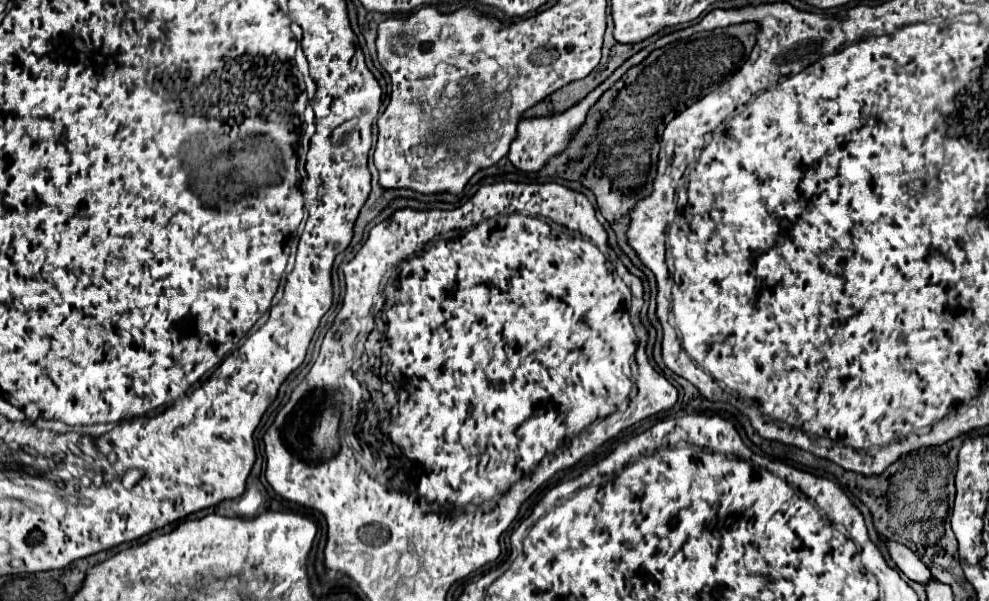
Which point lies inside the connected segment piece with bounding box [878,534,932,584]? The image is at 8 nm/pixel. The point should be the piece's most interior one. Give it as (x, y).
(906, 560)

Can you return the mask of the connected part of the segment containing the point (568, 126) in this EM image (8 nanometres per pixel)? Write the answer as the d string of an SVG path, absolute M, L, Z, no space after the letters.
M606 80L602 82L602 86L596 86L586 98L582 98L580 102L576 102L574 106L570 106L568 110L564 112L558 112L558 114L550 114L550 116L532 116L532 118L522 118L518 122L518 136L512 140L510 144L510 152L508 152L508 158L510 162L518 168L518 170L524 170L524 172L536 172L540 170L550 156L562 152L570 140L570 134L584 122L586 118L586 112L590 110L590 106L602 96L604 90L608 90L606 86Z

